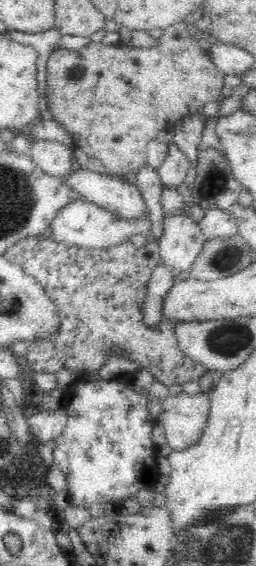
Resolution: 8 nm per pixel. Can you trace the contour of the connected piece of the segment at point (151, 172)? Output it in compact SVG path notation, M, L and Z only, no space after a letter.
M147 163L137 169L133 183L141 192L145 204L147 204L150 221L153 223L153 234L151 239L157 240L162 234L162 219L164 211L161 205L161 193L165 188L163 178L156 168L152 168Z

